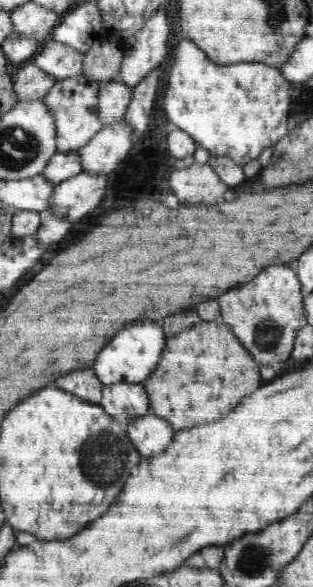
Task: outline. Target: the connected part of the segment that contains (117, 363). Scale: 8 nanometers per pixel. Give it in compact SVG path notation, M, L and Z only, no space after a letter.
M139 320L127 326L125 330L117 332L113 340L99 352L95 360L95 374L105 386L117 382L145 383L157 368L163 348L165 348L163 328L153 320Z

